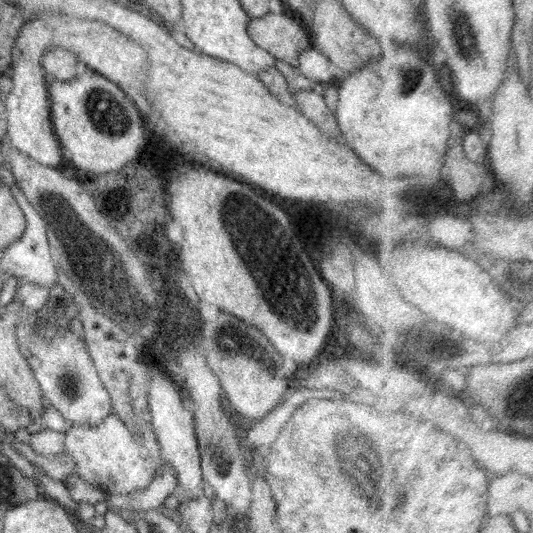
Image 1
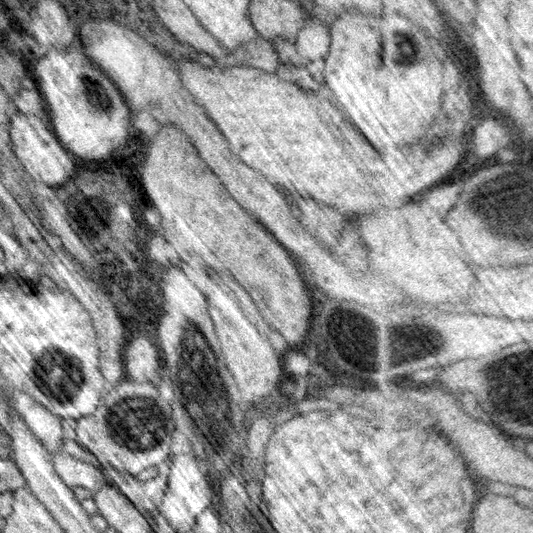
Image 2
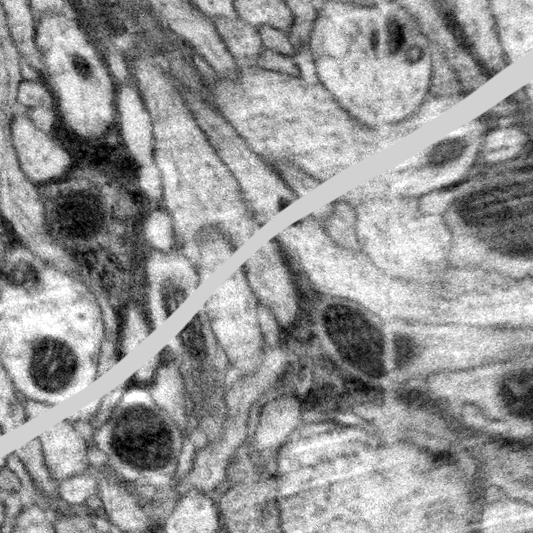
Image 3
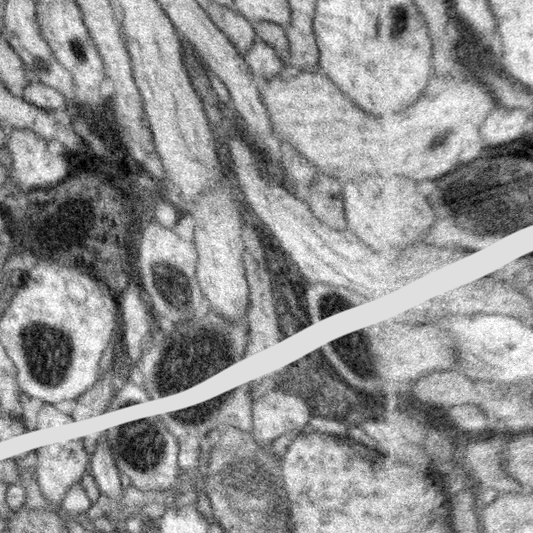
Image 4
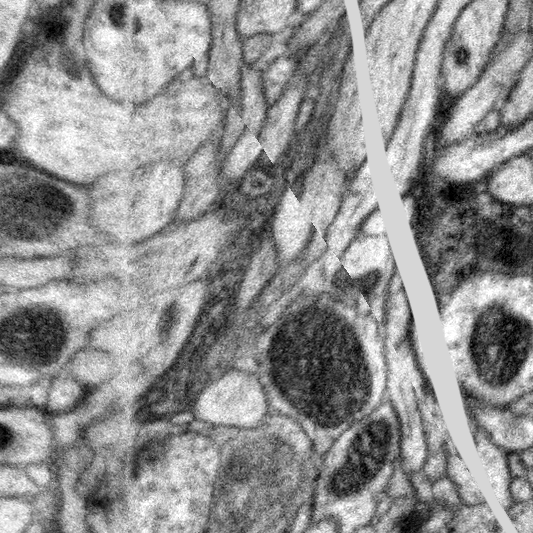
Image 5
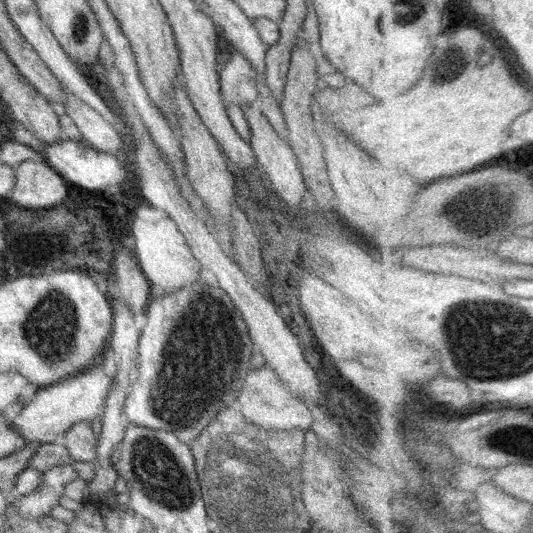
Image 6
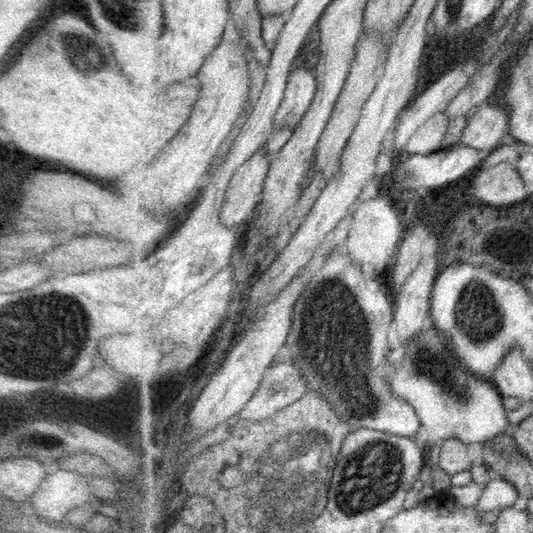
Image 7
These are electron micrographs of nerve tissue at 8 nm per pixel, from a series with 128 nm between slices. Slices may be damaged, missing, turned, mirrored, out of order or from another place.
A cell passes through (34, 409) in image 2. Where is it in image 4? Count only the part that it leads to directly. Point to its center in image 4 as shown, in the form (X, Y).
(63, 461)

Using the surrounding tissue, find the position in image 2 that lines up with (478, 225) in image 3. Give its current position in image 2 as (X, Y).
(476, 216)

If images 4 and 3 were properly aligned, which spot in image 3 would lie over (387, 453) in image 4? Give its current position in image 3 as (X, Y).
(388, 449)

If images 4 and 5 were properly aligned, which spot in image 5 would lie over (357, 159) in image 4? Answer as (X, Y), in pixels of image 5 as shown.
(159, 159)

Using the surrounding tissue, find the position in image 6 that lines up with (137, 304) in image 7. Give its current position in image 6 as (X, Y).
(388, 303)

